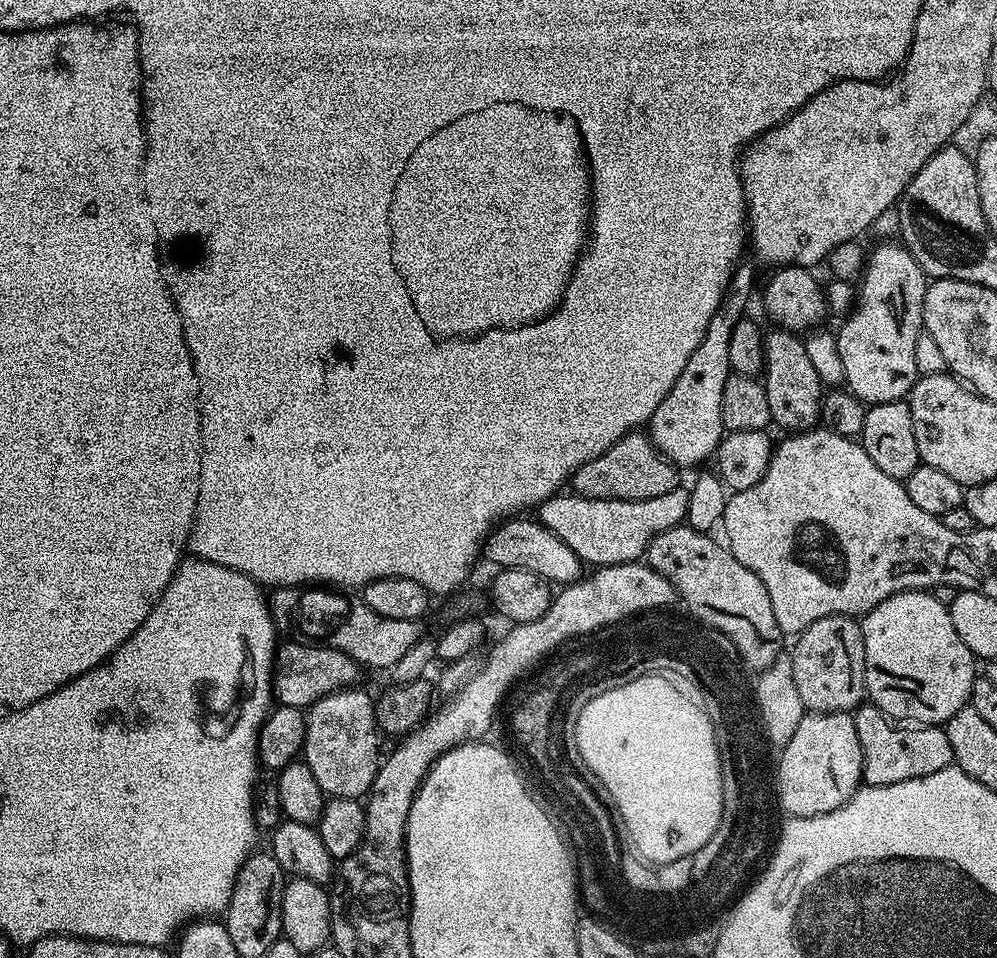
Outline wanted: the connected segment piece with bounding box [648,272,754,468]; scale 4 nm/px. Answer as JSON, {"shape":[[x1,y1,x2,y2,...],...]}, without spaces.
{"shape":[[734,272,723,302,704,335,698,350,691,355,690,362,683,368,670,394,659,404,648,424,648,434,656,448,673,464,696,466,715,455,716,448,724,436,723,392,732,369,729,362,729,344,733,328,744,315,754,288,754,278,750,274]]}

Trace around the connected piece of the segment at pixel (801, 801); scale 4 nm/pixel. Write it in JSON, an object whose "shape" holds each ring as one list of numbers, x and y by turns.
{"shape":[[808,712,802,722,798,722,798,730,794,730,794,738,783,745,776,765,777,794,779,807,788,811,792,818,798,816,817,816,830,810,838,810,861,787,864,775,864,759,862,746,858,742,856,718,852,712]]}

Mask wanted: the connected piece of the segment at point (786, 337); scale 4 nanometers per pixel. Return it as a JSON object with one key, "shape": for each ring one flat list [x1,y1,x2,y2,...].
{"shape":[[774,328,774,331,765,333,764,341,764,361,765,371,762,383,768,396,768,404,772,422,790,432,809,431,814,428,821,419,821,398,824,393,824,385,818,378,818,372,811,365,810,356,806,352,804,340,795,332]]}

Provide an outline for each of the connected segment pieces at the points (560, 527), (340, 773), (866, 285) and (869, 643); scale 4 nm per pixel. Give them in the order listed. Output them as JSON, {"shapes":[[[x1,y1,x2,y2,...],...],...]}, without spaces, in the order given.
{"shapes":[[[684,486,649,500,587,500,575,494,564,495,551,496,539,505,539,523,553,532,577,560,591,566,639,561,653,538,683,525,688,515,688,488]],[[358,687,341,688,326,694,307,709,304,718,306,738,302,760,308,765,307,775,325,792,325,797,340,802,356,802,359,796,360,799,367,797,376,777,376,769,382,763,380,740,376,737,376,706,373,697,368,697]],[[867,268,860,277,858,302,836,332,847,389,864,405,903,401,918,379,915,347,924,323,928,278,917,268]],[[931,591,899,592,890,598,886,598,886,602,874,606,874,610,865,614,862,618,862,627,864,630,864,687,866,696,885,716,896,722,911,722,916,726,943,726,947,724,950,718,954,718,954,714,958,714,958,710,965,708,971,701,972,683,976,681,978,675,977,657,972,655,972,652,966,646,966,642,962,642,962,638,958,638,958,630,954,630,954,622,950,622,948,608,942,606,937,599,933,598]]]}

